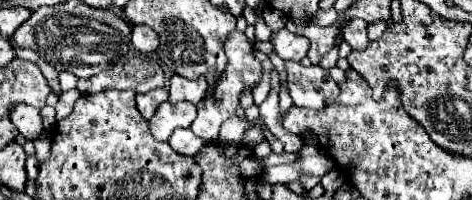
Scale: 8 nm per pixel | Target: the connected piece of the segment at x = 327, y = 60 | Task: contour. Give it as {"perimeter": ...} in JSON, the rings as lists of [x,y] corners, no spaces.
{"perimeter":[[[337,36],[335,38],[335,44],[333,44],[333,48],[327,52],[327,56],[323,56],[323,60],[319,62],[319,66],[321,68],[331,68],[331,66],[335,66],[337,64],[337,58],[339,58],[339,46],[341,46],[341,42],[344,39],[341,36]]]}

